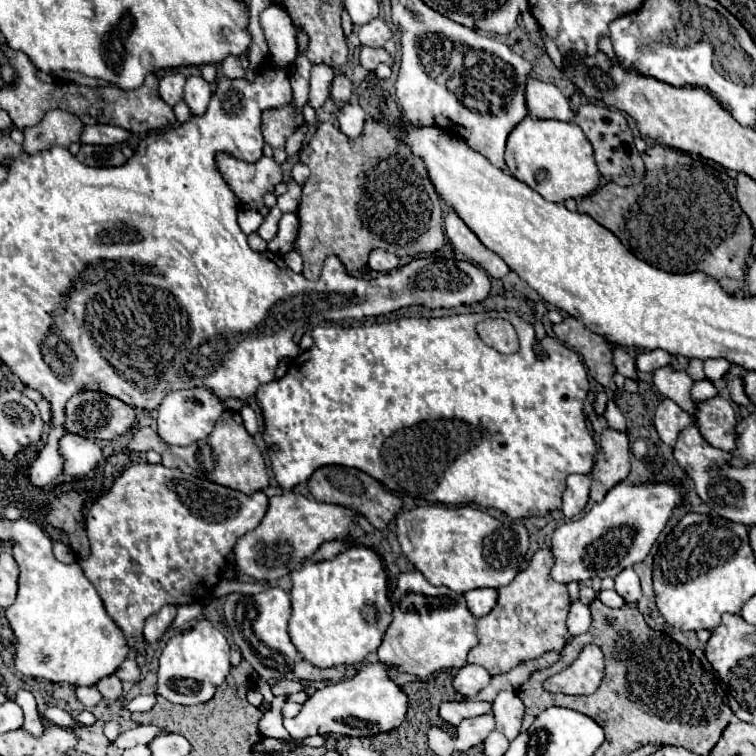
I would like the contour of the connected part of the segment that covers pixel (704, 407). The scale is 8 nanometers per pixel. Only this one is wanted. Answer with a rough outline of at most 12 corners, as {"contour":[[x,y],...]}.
{"contour":[[713,397],[697,405],[701,437],[733,451],[737,417],[731,403]]}

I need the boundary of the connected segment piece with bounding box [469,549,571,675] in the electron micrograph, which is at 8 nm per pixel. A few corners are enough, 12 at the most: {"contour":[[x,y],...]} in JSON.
{"contour":[[551,551],[499,589],[477,619],[469,663],[515,669],[571,639],[567,585]]}

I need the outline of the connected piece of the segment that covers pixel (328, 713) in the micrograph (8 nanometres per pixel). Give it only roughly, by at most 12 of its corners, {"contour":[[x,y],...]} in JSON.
{"contour":[[381,661],[311,695],[283,726],[371,737],[399,727],[407,693]]}

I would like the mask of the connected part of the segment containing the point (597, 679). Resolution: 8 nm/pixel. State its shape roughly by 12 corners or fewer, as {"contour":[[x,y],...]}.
{"contour":[[585,647],[545,689],[563,695],[595,693],[603,679],[603,653]]}

